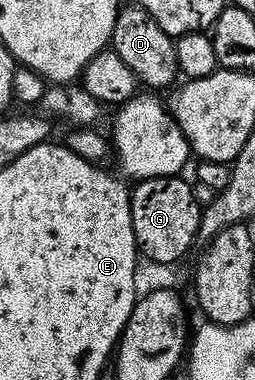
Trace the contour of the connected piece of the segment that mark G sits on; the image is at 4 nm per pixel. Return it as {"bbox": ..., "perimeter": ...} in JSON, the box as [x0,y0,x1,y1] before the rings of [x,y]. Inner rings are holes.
{"bbox":[130,176,202,262],"perimeter":[[[184,176],[142,178],[131,187],[130,220],[136,249],[152,262],[176,262],[197,241],[202,207],[195,200],[193,183]]]}

